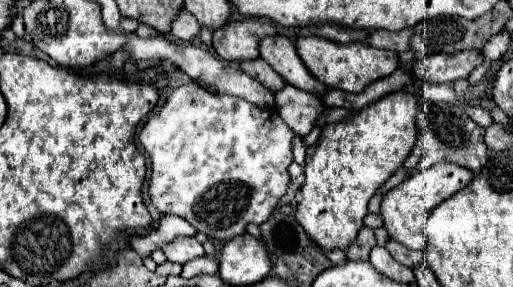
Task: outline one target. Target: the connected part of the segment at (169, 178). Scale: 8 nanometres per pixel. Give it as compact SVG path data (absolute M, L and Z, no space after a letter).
M193 81L181 85L139 133L151 159L151 201L159 213L179 215L211 239L239 237L249 223L265 223L285 195L293 137L277 111L211 93Z

